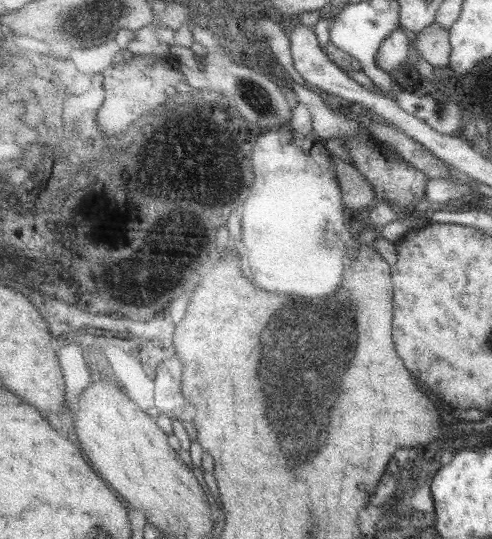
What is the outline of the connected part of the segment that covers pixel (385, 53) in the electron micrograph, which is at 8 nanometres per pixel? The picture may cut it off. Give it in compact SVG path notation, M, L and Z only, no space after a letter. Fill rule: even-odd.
M401 27L395 28L379 45L377 55L375 55L375 64L387 74L393 70L399 70L399 63L406 61L409 53L409 43L408 32Z

